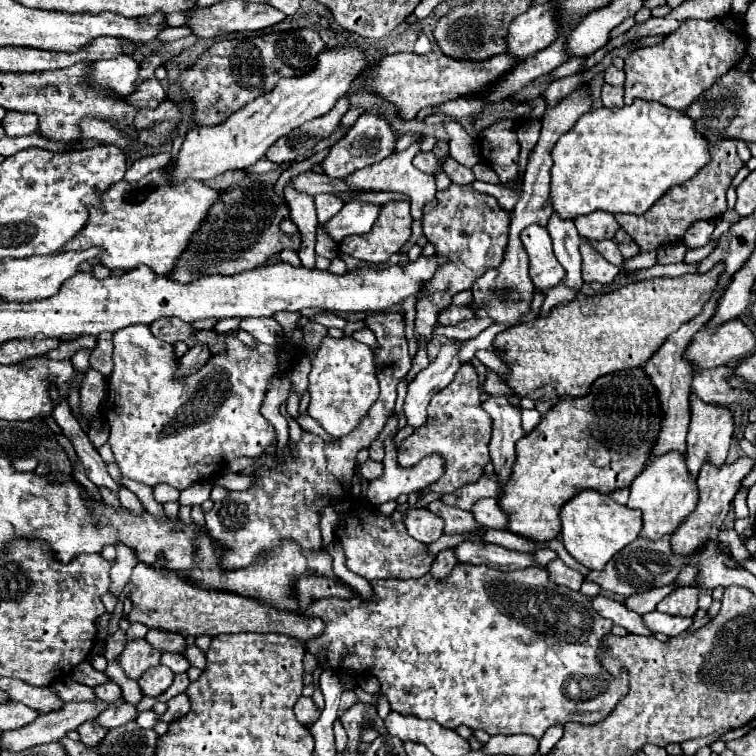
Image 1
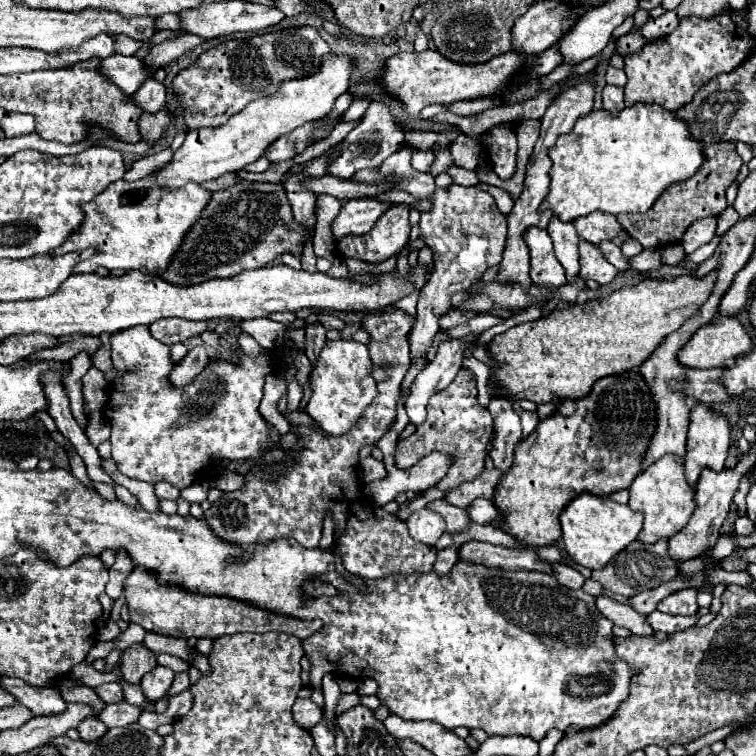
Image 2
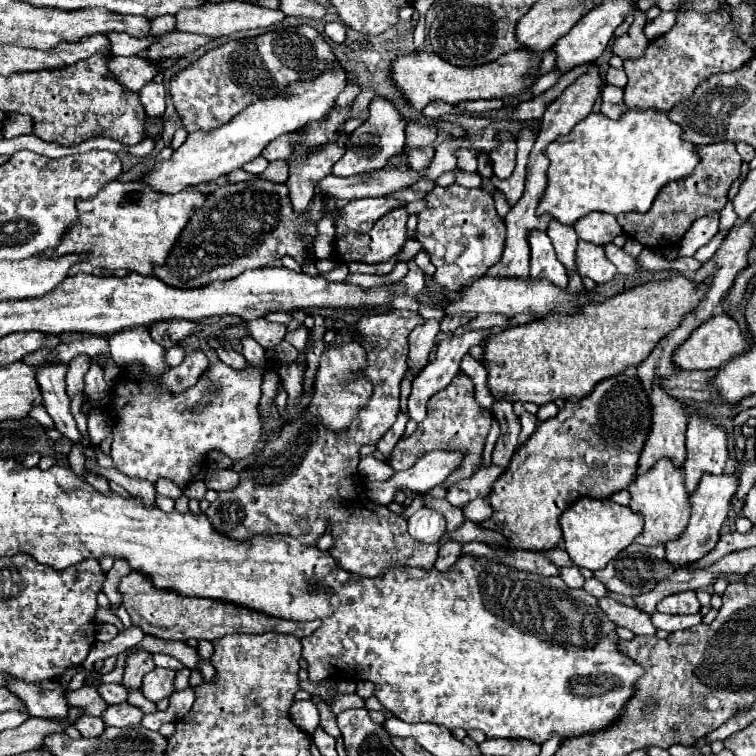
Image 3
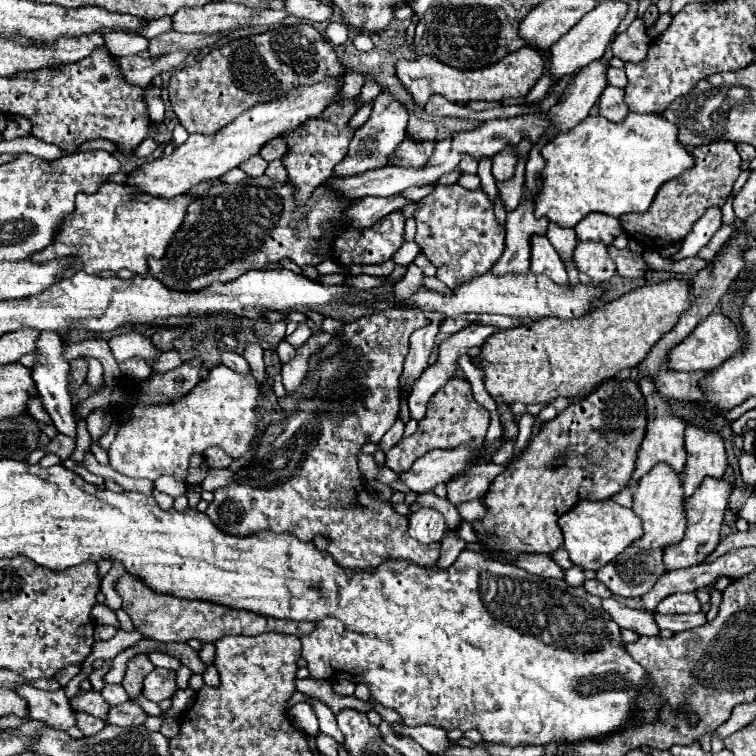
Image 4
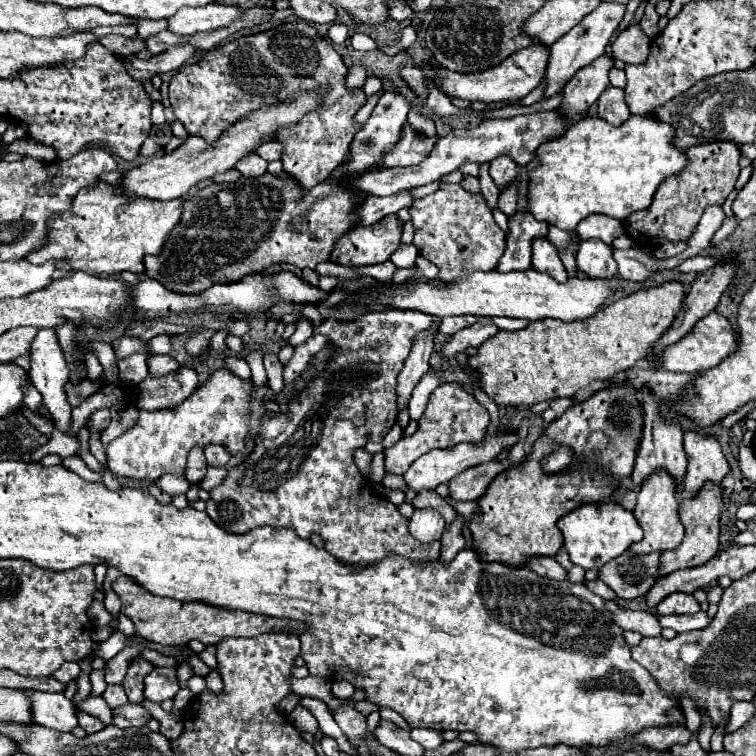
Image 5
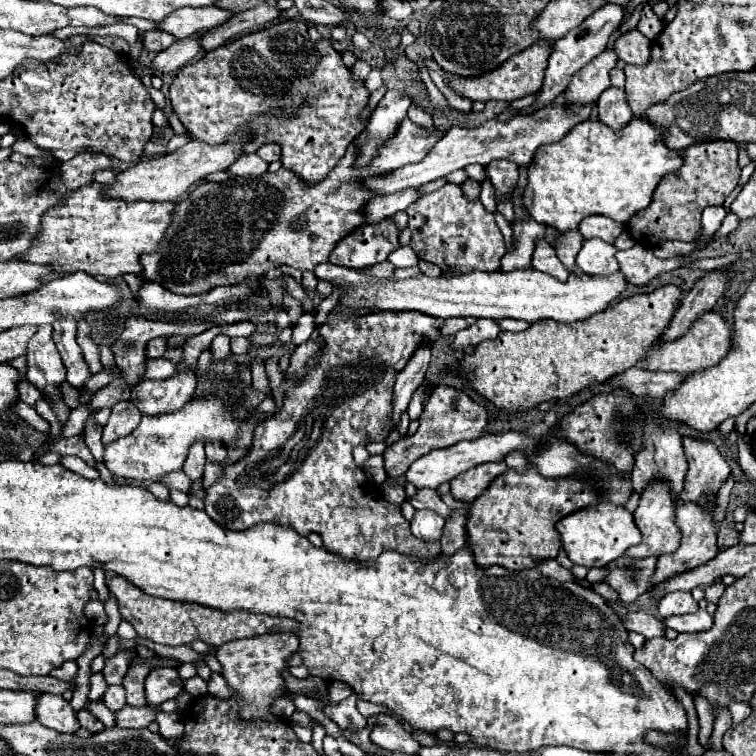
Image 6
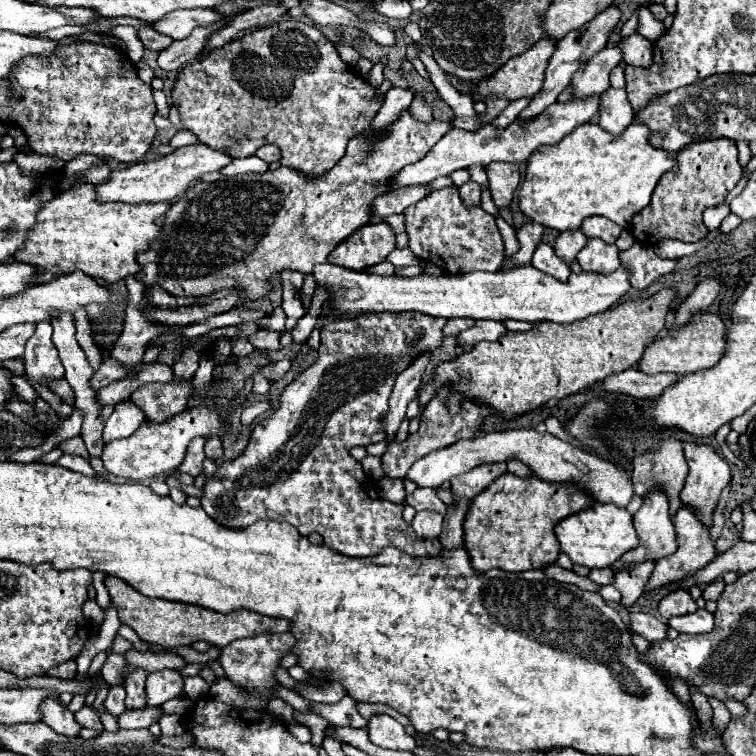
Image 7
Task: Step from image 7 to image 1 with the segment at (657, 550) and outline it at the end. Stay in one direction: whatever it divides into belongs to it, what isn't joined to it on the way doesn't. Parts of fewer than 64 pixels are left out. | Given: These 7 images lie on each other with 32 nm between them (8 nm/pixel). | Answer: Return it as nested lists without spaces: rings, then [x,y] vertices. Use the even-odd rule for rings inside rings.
[[[668,452],[664,456],[652,458],[650,464],[634,478],[630,484],[628,508],[636,508],[644,514],[644,528],[640,532],[646,540],[658,540],[666,534],[676,532],[676,528],[686,520],[686,516],[698,504],[698,486],[696,480],[686,472],[684,456],[678,452]]]

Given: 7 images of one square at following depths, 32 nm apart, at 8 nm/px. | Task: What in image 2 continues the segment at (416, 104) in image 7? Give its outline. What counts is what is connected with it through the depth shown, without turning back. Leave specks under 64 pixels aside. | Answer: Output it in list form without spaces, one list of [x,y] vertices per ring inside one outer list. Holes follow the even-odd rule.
[[[409,129],[405,132],[405,140],[408,146],[413,146],[423,151],[432,149],[437,139],[438,135],[431,131]]]

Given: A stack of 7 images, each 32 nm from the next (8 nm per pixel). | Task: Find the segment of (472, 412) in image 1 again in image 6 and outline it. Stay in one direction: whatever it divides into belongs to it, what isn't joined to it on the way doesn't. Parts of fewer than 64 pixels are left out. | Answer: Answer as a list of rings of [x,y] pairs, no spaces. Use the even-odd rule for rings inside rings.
[[[438,386],[430,400],[424,406],[424,412],[420,416],[420,428],[416,434],[406,436],[404,440],[398,440],[396,444],[390,444],[384,452],[384,470],[390,478],[394,476],[404,476],[406,470],[410,468],[410,464],[414,460],[418,460],[420,456],[432,452],[432,448],[446,448],[452,446],[460,440],[476,440],[478,436],[482,436],[486,428],[486,410],[482,404],[474,402],[468,394],[450,388],[450,386]]]

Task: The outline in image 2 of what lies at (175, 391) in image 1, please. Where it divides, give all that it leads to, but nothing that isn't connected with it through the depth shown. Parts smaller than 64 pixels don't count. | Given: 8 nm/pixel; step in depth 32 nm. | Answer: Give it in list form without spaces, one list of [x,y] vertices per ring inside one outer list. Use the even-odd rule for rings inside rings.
[[[134,326],[112,334],[110,346],[118,374],[104,414],[112,424],[112,460],[122,474],[152,484],[168,480],[184,490],[198,480],[198,470],[212,470],[216,458],[252,458],[270,442],[258,404],[264,378],[272,372],[272,366],[280,364],[280,356],[262,350],[260,358],[250,358],[242,348],[234,348],[242,360],[240,364],[210,362],[192,384],[174,388],[168,382],[168,374],[174,368],[170,348],[154,340],[148,326]]]

